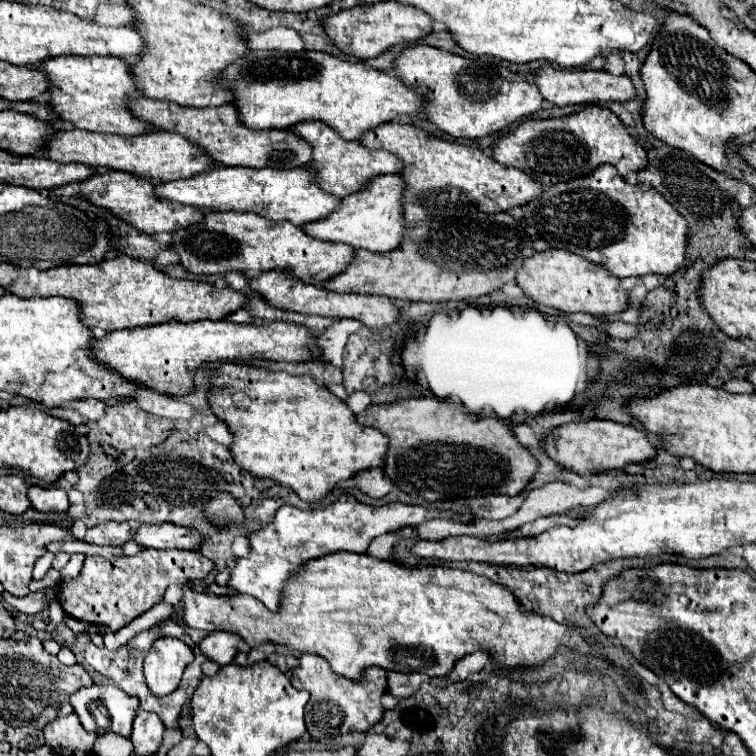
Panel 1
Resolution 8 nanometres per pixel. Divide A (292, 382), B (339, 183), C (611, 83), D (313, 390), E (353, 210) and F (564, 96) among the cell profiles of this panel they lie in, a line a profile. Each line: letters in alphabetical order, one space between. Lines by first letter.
A D
B
C F
E

